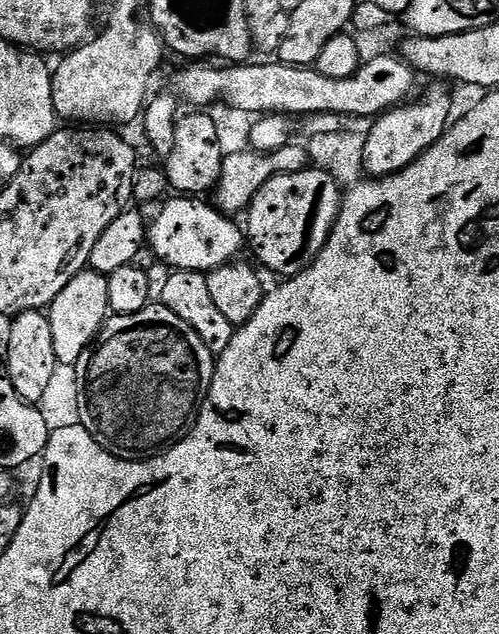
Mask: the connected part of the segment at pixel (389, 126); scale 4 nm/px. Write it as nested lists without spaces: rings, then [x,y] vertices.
[[[437,81],[432,84],[420,97],[393,107],[382,115],[376,116],[374,129],[366,136],[366,148],[363,152],[365,162],[364,174],[369,177],[394,175],[407,165],[411,165],[424,151],[431,149],[439,137],[450,126],[449,114],[453,111],[453,99],[444,82]]]

